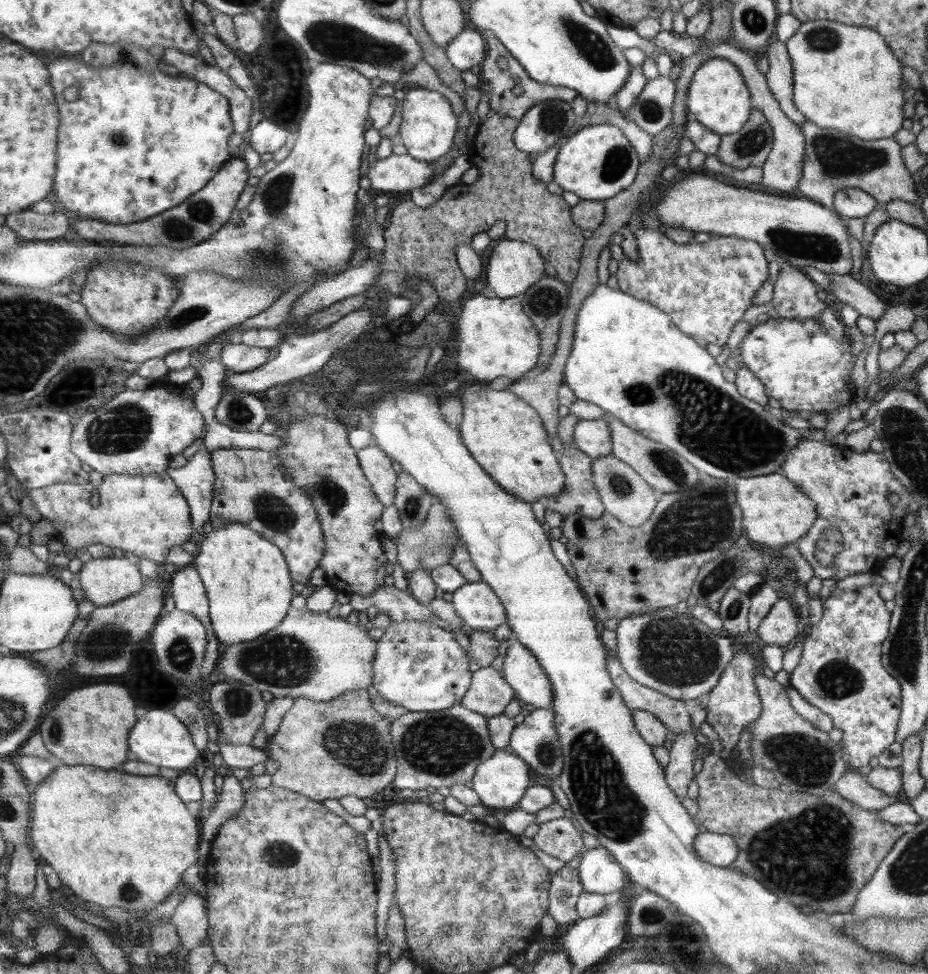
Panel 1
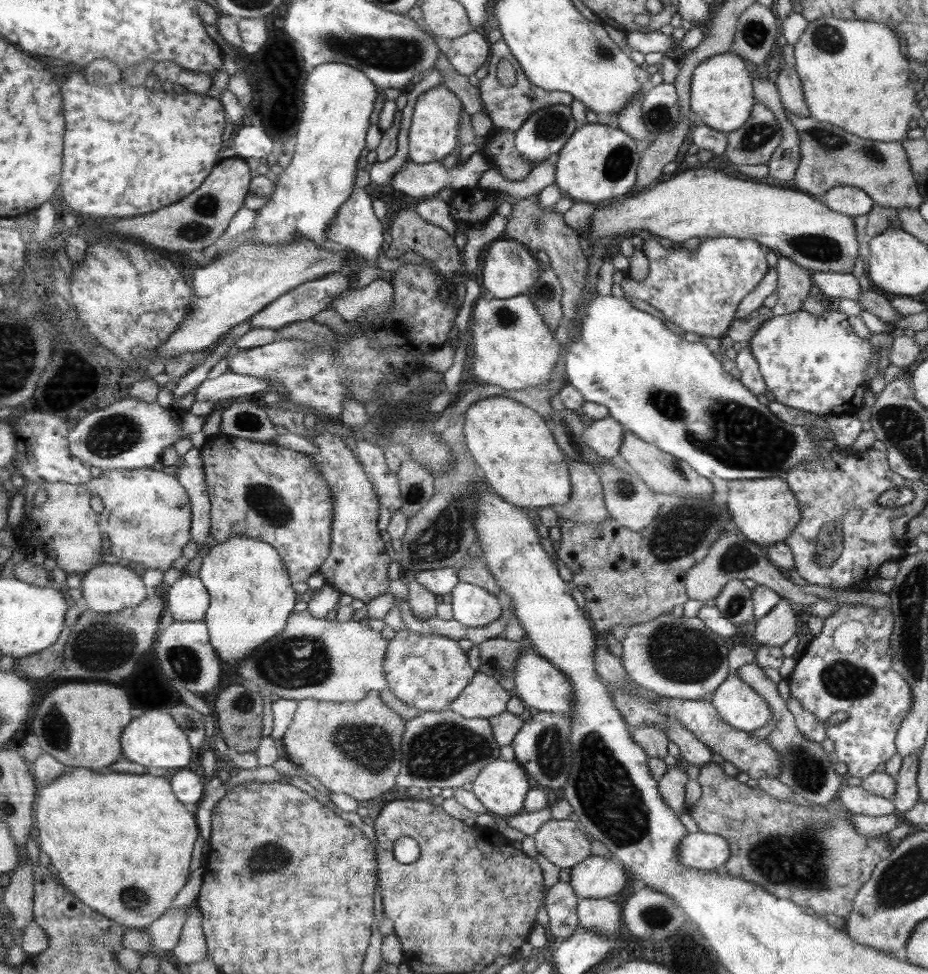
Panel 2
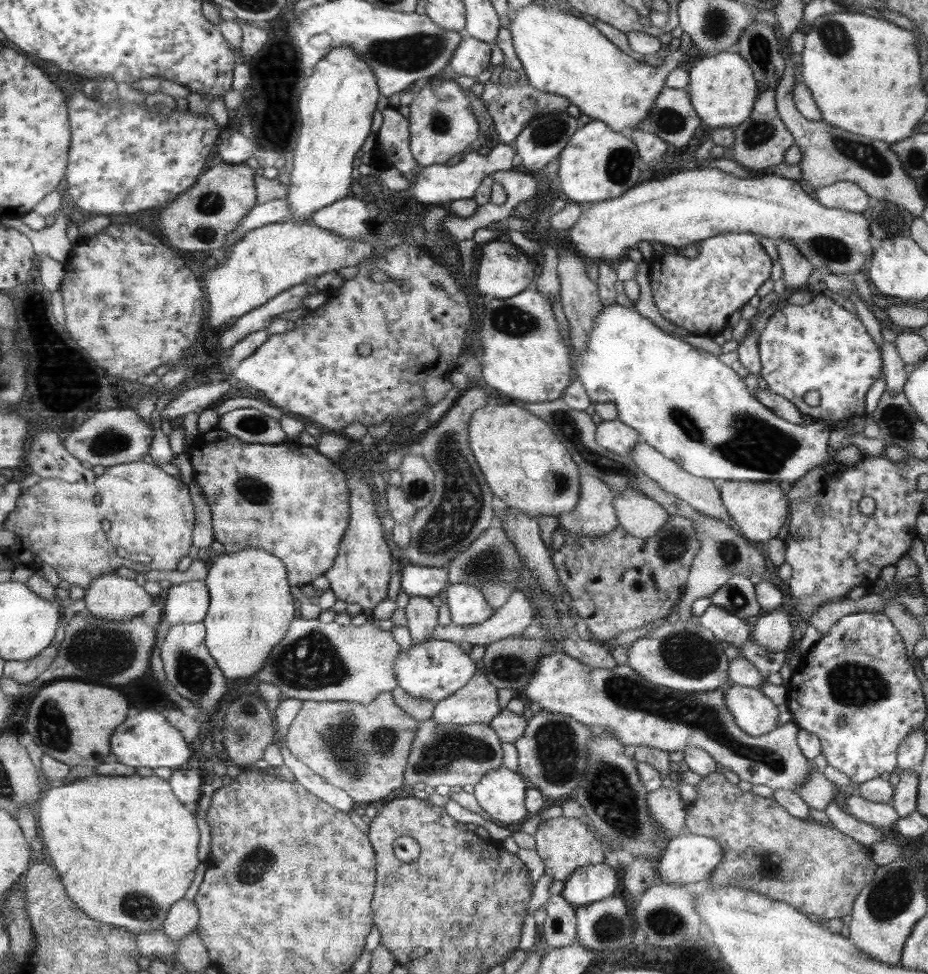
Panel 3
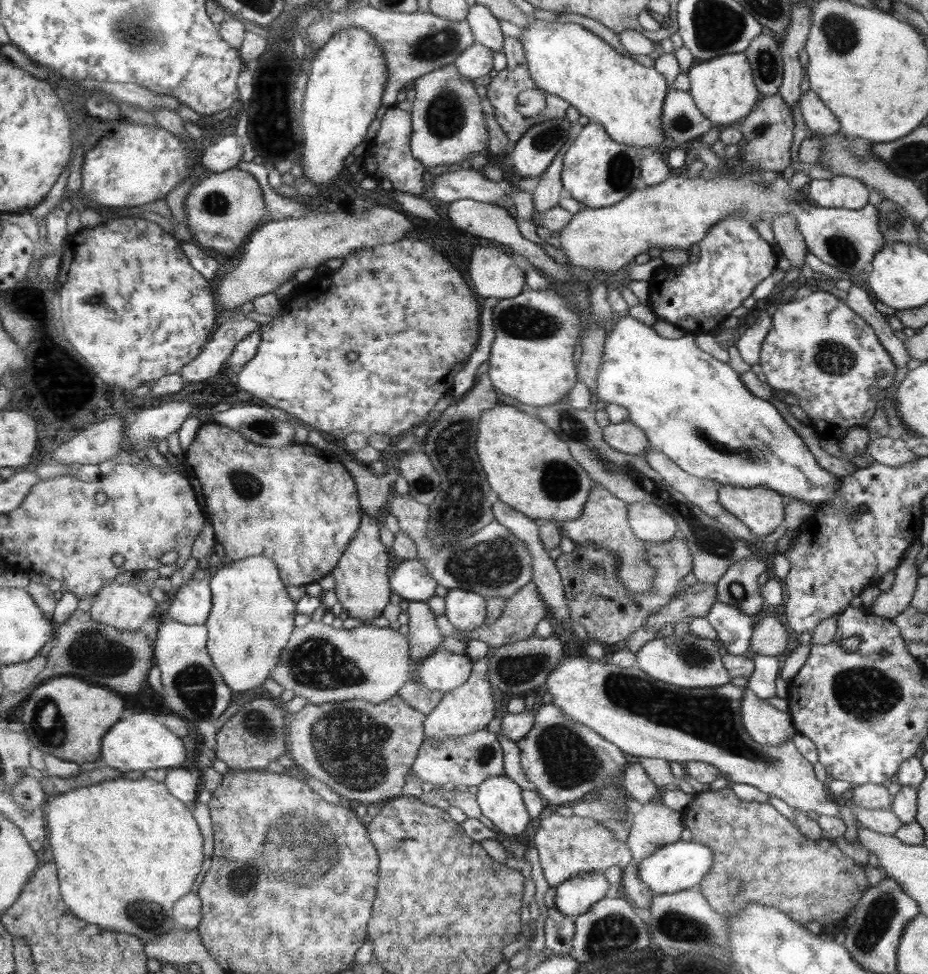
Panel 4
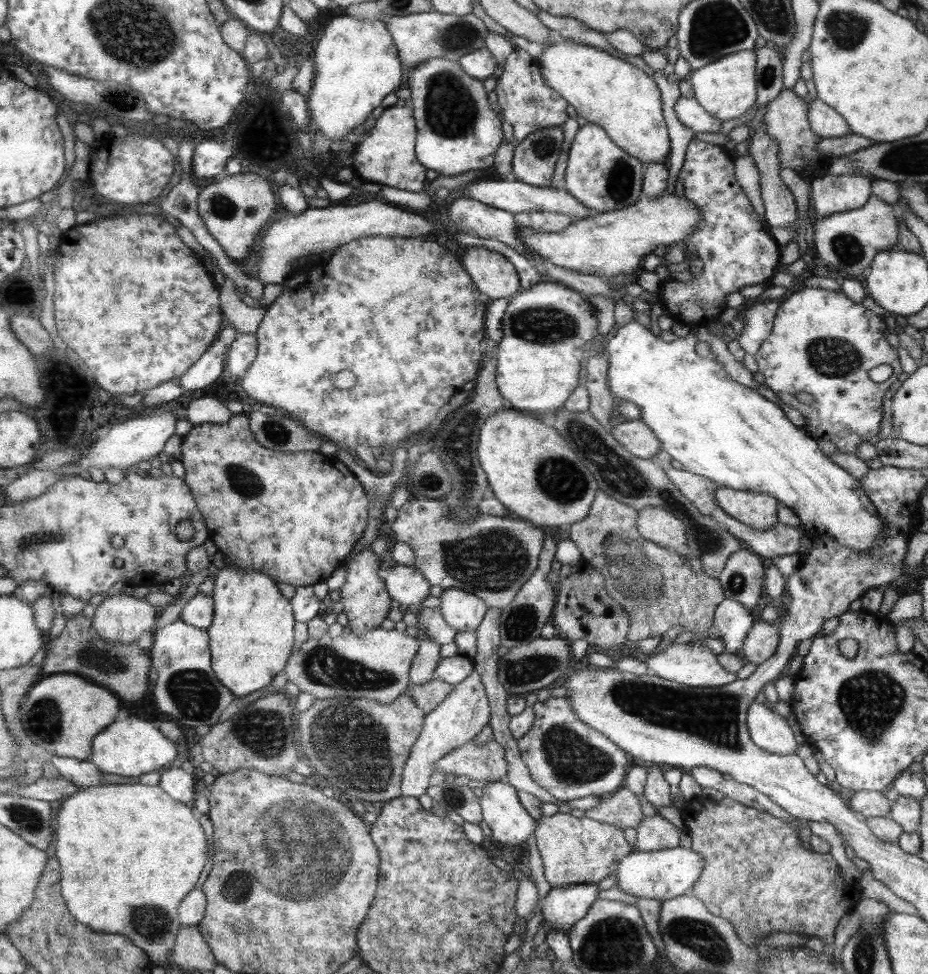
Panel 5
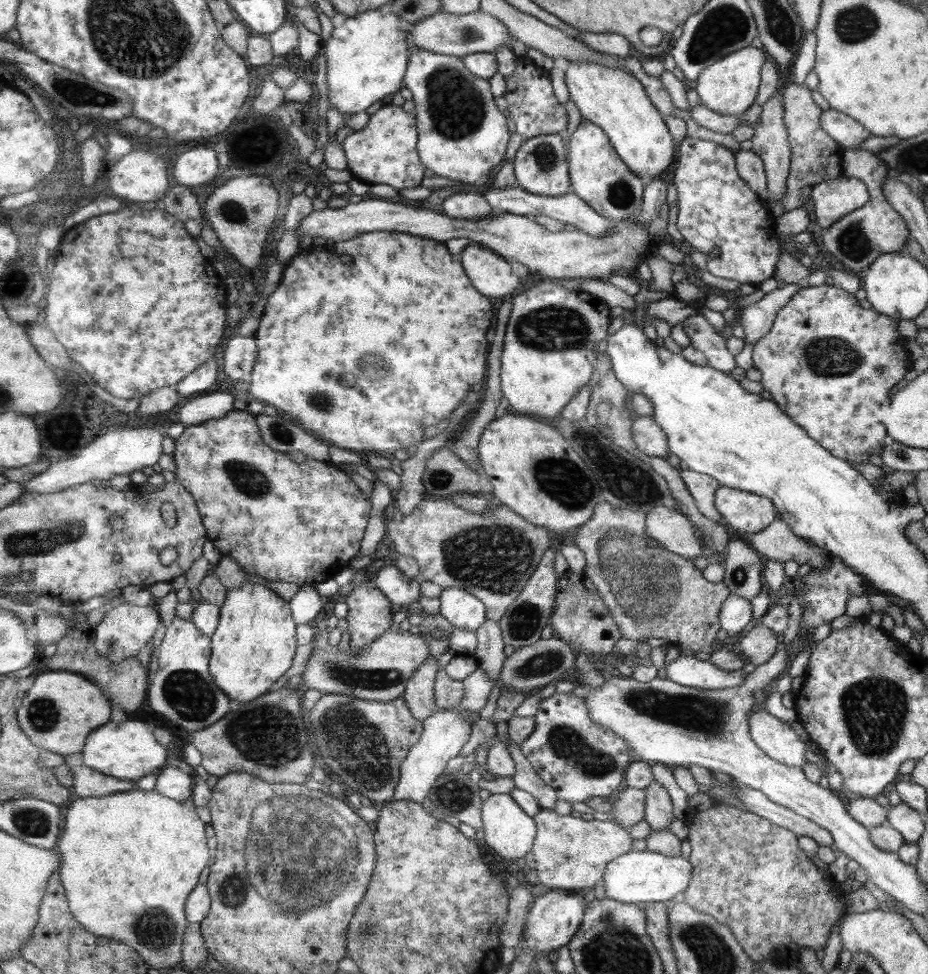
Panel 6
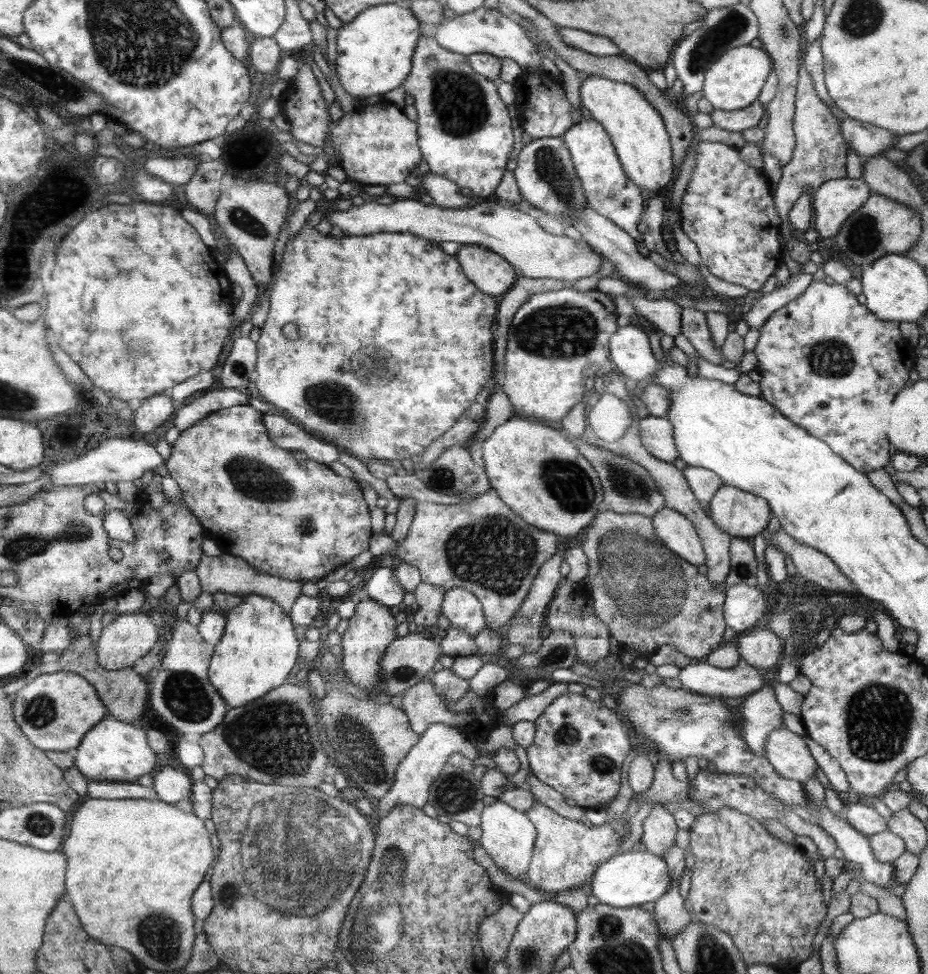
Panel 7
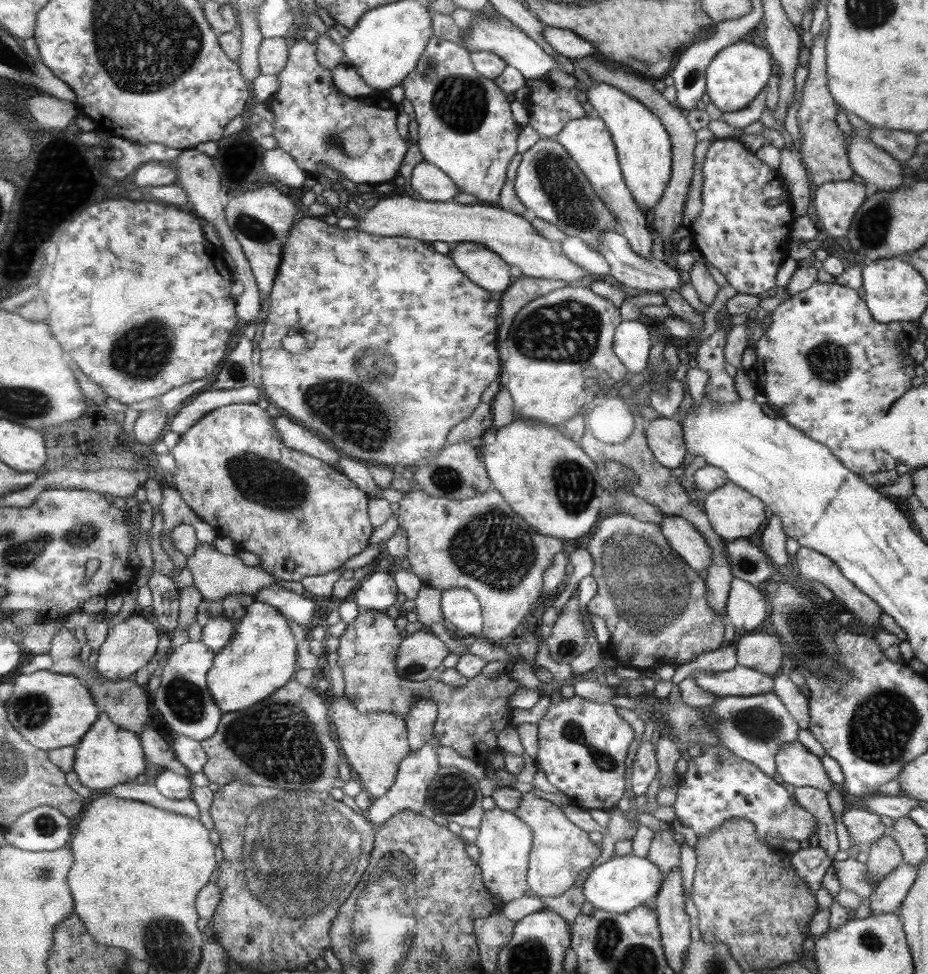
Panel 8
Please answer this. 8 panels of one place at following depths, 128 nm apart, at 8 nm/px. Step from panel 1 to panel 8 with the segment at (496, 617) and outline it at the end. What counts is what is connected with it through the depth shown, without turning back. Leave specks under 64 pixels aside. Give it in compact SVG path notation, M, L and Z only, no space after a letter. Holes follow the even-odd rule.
M464 588L441 591L443 618L456 626L461 635L481 636L483 618L481 603L475 594Z

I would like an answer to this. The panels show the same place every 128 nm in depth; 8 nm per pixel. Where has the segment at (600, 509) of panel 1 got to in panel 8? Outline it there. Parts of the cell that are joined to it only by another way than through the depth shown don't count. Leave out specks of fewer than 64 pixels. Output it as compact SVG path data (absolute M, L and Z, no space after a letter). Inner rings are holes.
M605 512L587 549L594 559L592 575L598 585L596 595L587 604L587 611L605 620L610 632L605 652L619 665L640 671L654 670L662 663L681 665L724 644L726 618L710 608L705 597L705 580L668 544L659 524L644 522L626 513Z

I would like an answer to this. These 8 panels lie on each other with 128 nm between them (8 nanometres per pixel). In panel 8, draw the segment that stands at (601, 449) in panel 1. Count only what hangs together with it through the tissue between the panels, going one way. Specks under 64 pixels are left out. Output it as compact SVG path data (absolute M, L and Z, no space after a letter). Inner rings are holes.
M660 417L646 424L647 443L656 460L669 469L681 466L687 448L679 421Z

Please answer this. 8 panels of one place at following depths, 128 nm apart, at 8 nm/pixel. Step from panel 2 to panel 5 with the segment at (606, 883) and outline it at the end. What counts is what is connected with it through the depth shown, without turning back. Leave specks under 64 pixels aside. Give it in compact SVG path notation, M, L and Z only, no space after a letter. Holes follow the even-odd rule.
M570 884L552 887L542 899L542 916L549 928L569 930L598 899L600 889L597 884Z

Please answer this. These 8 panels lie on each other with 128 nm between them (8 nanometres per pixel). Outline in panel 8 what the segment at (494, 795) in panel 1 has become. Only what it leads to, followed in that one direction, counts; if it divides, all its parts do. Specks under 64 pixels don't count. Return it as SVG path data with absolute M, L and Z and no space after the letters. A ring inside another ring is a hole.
M498 807L485 811L480 824L480 834L475 841L480 850L476 863L480 867L484 886L493 898L500 898L502 904L506 905L511 900L522 898L529 893L527 870L533 837L532 829L520 821L513 811Z

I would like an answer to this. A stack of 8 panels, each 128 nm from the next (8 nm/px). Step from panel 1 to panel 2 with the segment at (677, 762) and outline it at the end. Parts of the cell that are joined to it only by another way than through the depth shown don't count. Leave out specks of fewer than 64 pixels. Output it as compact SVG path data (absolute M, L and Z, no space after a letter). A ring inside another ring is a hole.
M674 766L667 768L665 775L659 780L657 787L664 802L678 815L681 816L682 808L688 807L684 801L684 792L688 775L682 768Z

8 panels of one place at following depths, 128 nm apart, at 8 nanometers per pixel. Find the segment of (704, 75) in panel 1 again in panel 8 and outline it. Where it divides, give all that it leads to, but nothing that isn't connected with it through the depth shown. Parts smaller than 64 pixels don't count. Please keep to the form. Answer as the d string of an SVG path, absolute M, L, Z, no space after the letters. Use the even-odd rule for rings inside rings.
M738 41L716 53L705 72L706 100L709 100L723 113L743 109L750 104L760 91L768 86L775 71L774 61L765 46L750 41Z

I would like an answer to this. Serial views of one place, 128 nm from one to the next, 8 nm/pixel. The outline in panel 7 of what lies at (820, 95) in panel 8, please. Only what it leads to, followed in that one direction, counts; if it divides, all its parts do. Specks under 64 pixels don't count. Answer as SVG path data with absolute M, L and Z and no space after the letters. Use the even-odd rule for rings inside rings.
M807 70L799 73L797 91L795 94L795 113L793 116L793 129L795 132L795 149L788 164L782 167L782 176L776 190L773 192L776 212L780 214L782 223L780 233L788 240L788 250L808 250L803 240L796 240L793 236L794 228L789 220L790 209L794 207L796 200L803 197L806 192L817 189L823 182L846 178L846 152L848 144L840 130L841 122L830 111L814 89L812 76Z

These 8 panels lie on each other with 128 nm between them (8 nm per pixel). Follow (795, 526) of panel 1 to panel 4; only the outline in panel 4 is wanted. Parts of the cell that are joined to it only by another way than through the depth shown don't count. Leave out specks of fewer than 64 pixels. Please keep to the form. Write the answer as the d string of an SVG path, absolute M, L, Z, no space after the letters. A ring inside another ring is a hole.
M718 485L717 490L719 503L756 536L772 534L784 520L783 496L774 490L734 485Z

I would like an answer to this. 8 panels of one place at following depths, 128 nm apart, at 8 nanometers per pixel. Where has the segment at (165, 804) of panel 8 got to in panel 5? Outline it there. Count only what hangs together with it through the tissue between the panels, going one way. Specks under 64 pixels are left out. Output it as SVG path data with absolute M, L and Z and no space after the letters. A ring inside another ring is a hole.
M51 755L48 758L50 764L56 767L61 776L68 780L68 782L78 786L79 790L102 785L101 770L91 761L80 761L76 758Z

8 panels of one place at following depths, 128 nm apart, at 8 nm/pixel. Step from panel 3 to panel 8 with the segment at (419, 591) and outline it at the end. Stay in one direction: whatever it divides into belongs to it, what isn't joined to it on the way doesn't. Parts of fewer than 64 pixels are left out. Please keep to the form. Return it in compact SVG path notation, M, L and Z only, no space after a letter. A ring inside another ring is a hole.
M379 571L360 581L360 588L354 594L354 602L360 610L384 611L396 602L397 584L392 571Z

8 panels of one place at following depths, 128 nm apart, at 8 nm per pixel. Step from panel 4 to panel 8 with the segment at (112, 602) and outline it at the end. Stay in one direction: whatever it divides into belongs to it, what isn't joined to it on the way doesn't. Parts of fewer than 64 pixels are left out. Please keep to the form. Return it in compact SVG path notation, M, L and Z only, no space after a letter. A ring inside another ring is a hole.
M139 612L130 615L124 622L114 625L99 650L97 672L112 682L134 676L156 654L159 633L160 629L156 624L149 622Z

